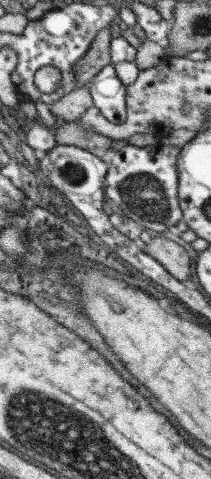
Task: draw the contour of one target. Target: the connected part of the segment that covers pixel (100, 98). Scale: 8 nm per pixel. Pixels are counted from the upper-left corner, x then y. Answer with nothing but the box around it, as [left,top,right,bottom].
[88,64,126,124]

